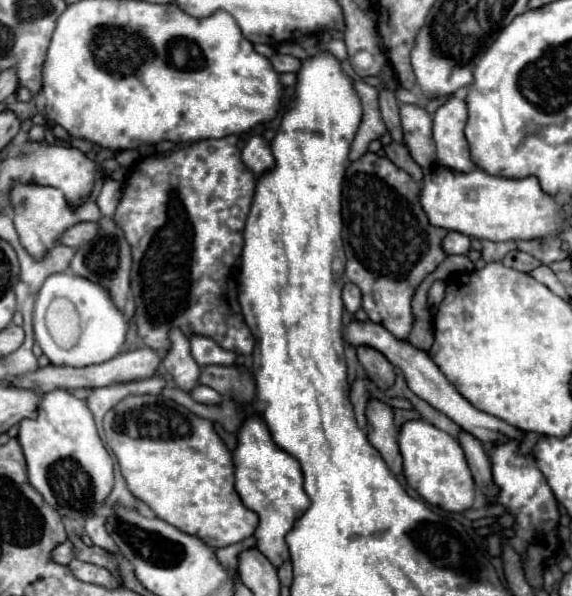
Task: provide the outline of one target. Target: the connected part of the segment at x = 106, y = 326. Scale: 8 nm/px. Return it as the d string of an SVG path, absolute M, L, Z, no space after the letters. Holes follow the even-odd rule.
M72 276L70 286L60 290L60 292L52 292L48 286L44 286L38 292L38 300L36 300L36 308L34 308L34 332L40 332L40 328L44 328L46 334L44 336L34 336L34 338L36 338L38 346L42 348L44 356L56 366L82 368L82 366L102 364L102 362L114 358L120 352L120 346L126 340L126 318L112 304L112 300L108 300L108 292L104 292L104 288L100 288L100 284L92 284L90 280L76 278L76 276ZM58 298L68 300L68 304L76 310L78 330L74 332L74 336L70 340L68 340L68 336L60 336L58 338L60 342L54 342L54 334L50 334L50 330L46 326L46 310Z

